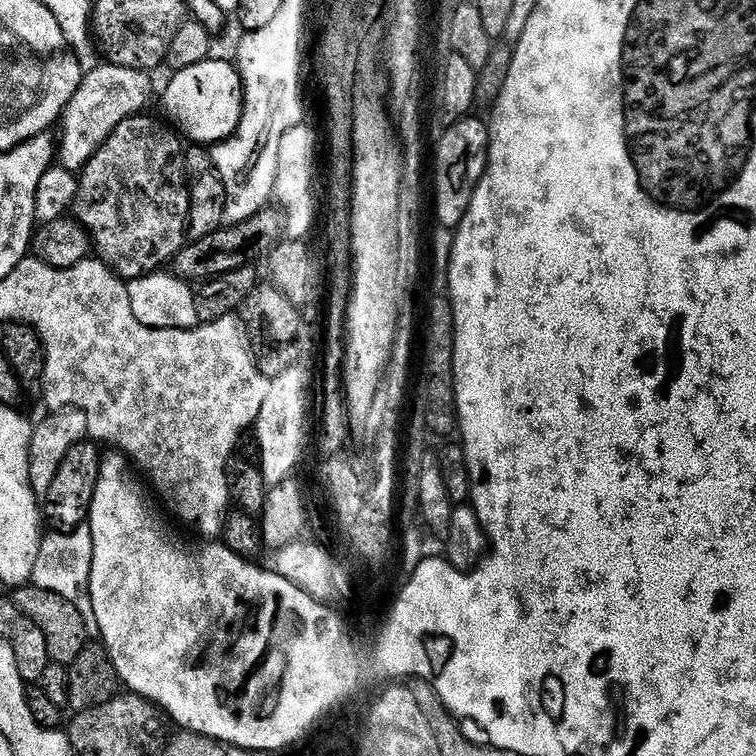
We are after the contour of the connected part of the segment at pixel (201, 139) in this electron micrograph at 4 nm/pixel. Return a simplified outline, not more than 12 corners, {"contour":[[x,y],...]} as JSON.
{"contour":[[209,58],[172,72],[165,114],[196,146],[235,134],[244,84]]}

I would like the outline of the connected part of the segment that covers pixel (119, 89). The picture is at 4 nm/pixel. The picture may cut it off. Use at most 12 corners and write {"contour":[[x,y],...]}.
{"contour":[[107,62],[62,117],[58,164],[79,173],[120,123],[147,109],[152,80]]}

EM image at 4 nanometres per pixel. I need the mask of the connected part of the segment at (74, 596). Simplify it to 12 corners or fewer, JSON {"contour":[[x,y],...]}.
{"contour":[[88,523],[49,531],[31,583],[70,602],[86,634],[99,637],[88,583],[94,538]]}

